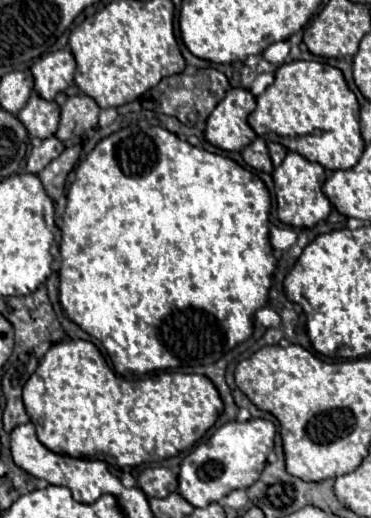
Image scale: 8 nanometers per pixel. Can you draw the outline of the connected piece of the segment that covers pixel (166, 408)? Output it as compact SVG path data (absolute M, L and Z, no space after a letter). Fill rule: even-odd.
M86 340L53 344L41 358L39 368L27 380L23 402L37 428L39 440L49 450L73 458L97 458L111 466L141 466L173 458L201 440L223 412L219 390L207 376L168 370L137 382L127 382L107 366L99 348Z

